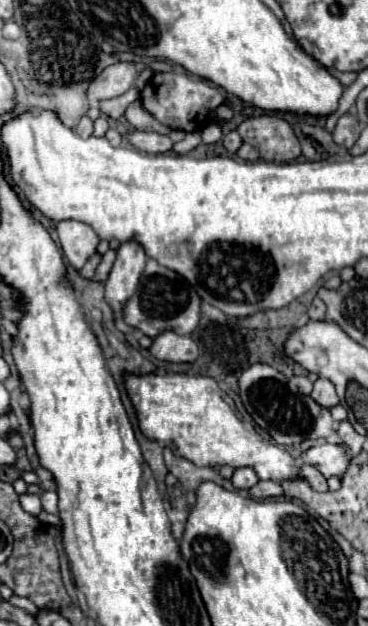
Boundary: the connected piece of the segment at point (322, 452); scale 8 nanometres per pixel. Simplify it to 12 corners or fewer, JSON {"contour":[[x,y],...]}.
{"contour":[[319,443],[303,455],[325,477],[347,471],[343,443]]}

